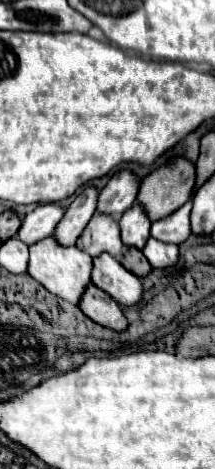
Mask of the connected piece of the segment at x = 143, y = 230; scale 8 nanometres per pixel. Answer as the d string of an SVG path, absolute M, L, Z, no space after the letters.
M135 203L119 219L119 231L121 231L123 245L143 249L143 243L147 243L149 239L149 227L151 227L151 221L147 219L143 207Z

